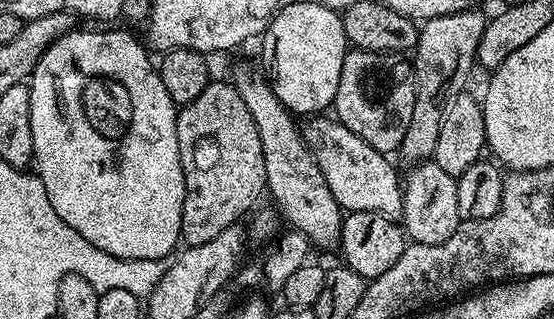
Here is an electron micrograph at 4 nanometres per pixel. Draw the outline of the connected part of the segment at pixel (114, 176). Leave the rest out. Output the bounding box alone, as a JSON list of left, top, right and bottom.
[28,30,186,260]

